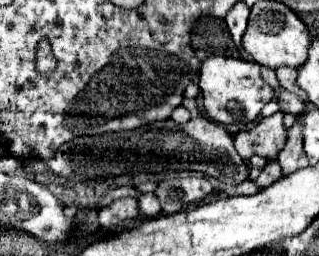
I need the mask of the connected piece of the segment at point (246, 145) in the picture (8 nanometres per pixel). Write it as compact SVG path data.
M274 113L258 121L252 129L234 133L234 147L242 159L258 155L266 161L278 157L286 145L286 127L282 123L282 113Z

